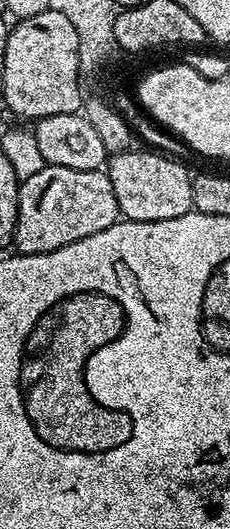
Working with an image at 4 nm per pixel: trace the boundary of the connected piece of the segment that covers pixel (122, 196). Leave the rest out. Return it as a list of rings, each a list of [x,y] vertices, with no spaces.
[[[157,150],[147,152],[118,152],[107,160],[109,181],[115,190],[121,216],[126,220],[159,222],[167,218],[179,218],[193,211],[191,182],[193,176],[184,168],[182,161],[170,158]]]

